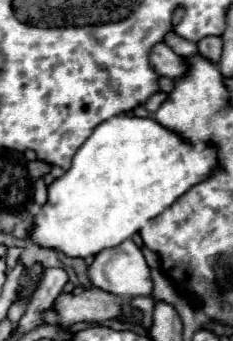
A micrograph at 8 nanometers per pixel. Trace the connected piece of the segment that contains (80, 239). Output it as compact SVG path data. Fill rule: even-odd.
M115 116L115 118L109 118L105 122L101 122L93 134L87 138L87 142L77 150L77 154L73 156L73 162L71 162L71 168L61 176L61 178L55 178L49 186L47 186L47 202L39 208L37 214L31 214L31 226L29 226L29 238L41 246L41 248L49 248L49 250L57 250L57 252L63 252L65 256L71 256L71 258L89 258L89 256L95 256L99 254L101 250L105 248L111 248L111 246L117 246L119 242L131 238L133 234L137 234L149 220L153 220L155 216L159 216L167 206L171 206L181 194L185 194L191 186L195 186L197 182L205 180L217 166L217 150L213 146L203 146L203 148L195 148L191 146L189 142L185 142L183 138L179 138L179 134L159 126L153 118L137 118L137 116Z

